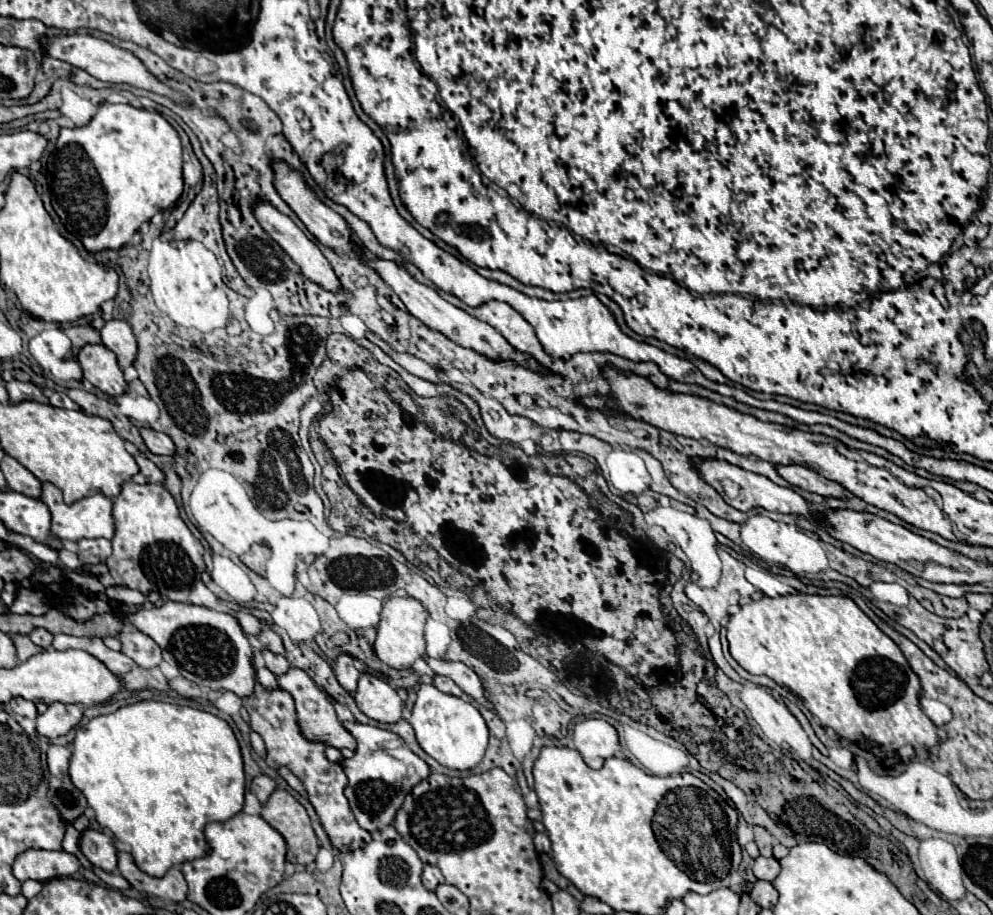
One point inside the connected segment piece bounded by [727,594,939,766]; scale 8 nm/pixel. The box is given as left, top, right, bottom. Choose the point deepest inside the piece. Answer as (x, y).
(849, 674)

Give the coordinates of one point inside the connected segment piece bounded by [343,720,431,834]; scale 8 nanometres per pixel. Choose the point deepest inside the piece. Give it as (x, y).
(383, 770)

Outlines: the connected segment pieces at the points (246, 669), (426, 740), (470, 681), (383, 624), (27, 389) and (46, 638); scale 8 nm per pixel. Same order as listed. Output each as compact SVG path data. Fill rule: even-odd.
M167 600L161 608L143 608L125 620L153 638L159 644L163 658L175 666L181 676L195 682L197 686L211 690L231 690L239 698L253 694L257 674L253 668L251 644L235 616L205 606Z
M421 684L417 692L417 700L411 712L411 726L415 730L417 742L421 748L435 758L439 764L453 770L471 770L475 768L487 750L489 730L481 712L463 698L445 694L437 690L433 684Z
M423 656L423 660L427 662L427 666L435 672L435 674L443 674L443 676L449 676L465 694L469 694L471 698L475 698L477 702L485 704L487 708L489 702L485 700L483 696L483 686L481 686L481 680L479 676L467 668L463 662L447 662L447 660L441 660L441 658L431 658L431 656Z
M399 596L387 598L383 602L381 622L377 626L377 638L373 644L377 658L397 670L411 668L413 662L425 654L425 638L423 638L425 620L427 620L427 610L415 598L399 598Z
M11 380L7 382L7 392L11 396L11 402L23 402L23 400L37 400L47 404L47 396L41 392L39 386L35 386L33 382L19 382L19 380Z
M35 628L35 630L29 634L29 638L31 638L37 646L41 646L41 648L49 648L51 642L53 642L53 634L51 634L49 630L45 630L45 628Z

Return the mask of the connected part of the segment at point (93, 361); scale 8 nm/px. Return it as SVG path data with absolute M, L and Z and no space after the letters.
M85 344L77 356L83 378L87 378L101 392L117 398L125 392L127 382L123 380L123 372L117 366L117 356L105 344Z

